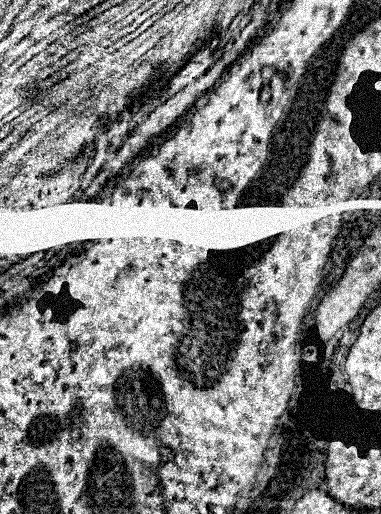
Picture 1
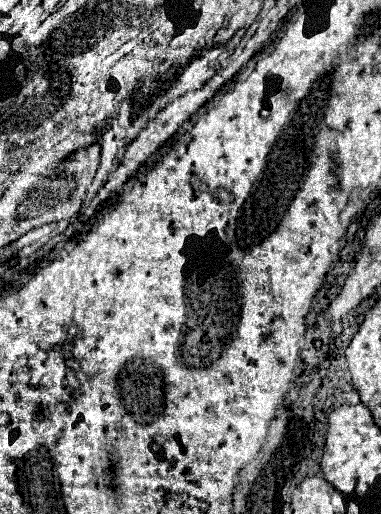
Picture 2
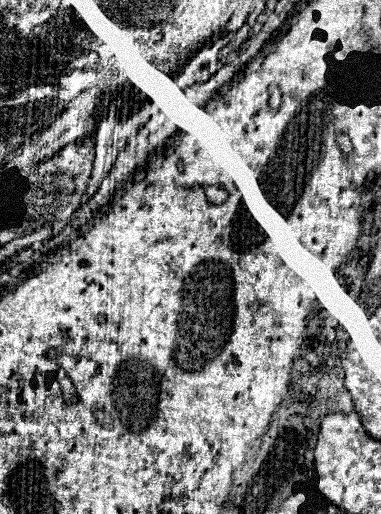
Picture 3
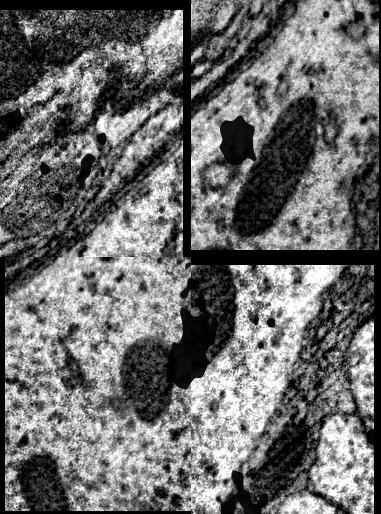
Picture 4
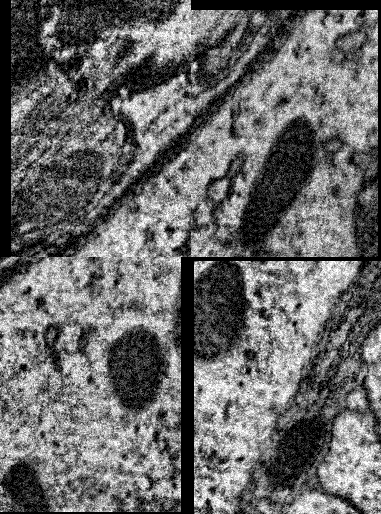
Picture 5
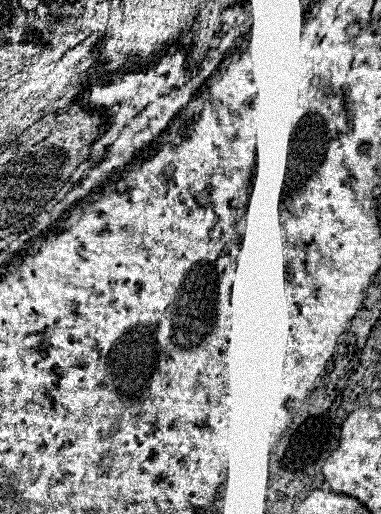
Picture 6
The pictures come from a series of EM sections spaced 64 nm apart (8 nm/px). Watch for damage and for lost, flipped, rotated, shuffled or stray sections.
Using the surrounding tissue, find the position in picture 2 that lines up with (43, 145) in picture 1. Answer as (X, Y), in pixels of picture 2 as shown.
(44, 166)

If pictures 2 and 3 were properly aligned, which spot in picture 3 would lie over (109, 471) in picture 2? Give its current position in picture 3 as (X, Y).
(99, 480)

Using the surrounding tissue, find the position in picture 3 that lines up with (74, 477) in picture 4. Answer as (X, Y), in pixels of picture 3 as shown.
(61, 488)

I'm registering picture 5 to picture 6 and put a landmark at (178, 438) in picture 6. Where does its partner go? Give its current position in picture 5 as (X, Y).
(202, 442)

